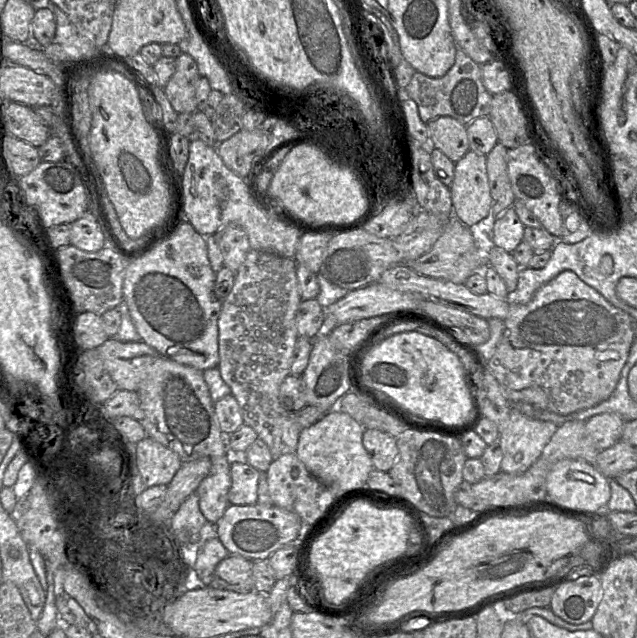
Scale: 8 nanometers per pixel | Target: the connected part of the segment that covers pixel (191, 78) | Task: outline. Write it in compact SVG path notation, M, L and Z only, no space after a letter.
M181 53L175 59L174 74L163 88L176 113L194 113L197 111L195 92L199 77L196 62L190 55Z

